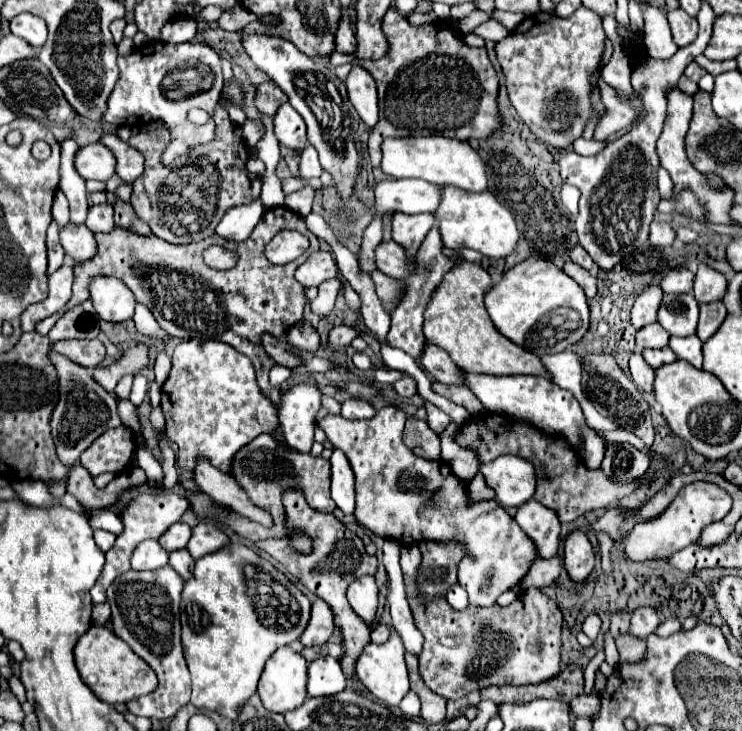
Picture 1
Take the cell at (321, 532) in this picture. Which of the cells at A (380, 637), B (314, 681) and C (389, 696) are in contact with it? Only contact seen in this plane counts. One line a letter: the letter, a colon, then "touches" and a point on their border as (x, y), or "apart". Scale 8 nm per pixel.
A: touches (370, 634)
B: touches (343, 670)
C: touches (354, 666)

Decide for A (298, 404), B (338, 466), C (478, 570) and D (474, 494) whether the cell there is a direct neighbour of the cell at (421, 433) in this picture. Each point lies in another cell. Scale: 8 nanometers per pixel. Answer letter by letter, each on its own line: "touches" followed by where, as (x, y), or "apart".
A: apart
B: apart
C: touches (413, 452)
D: apart

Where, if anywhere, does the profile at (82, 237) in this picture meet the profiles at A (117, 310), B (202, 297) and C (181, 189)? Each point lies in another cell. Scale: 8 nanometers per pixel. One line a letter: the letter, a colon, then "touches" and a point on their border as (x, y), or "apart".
A: apart
B: touches (90, 257)
C: apart

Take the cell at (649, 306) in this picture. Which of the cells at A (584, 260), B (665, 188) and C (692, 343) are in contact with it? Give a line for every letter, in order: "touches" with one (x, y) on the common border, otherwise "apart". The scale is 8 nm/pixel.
A: apart
B: apart
C: apart

